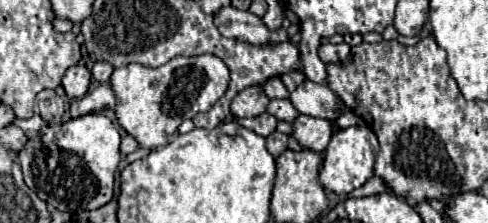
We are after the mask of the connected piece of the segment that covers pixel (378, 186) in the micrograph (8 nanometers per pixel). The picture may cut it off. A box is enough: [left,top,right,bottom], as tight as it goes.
[350,176,392,198]

